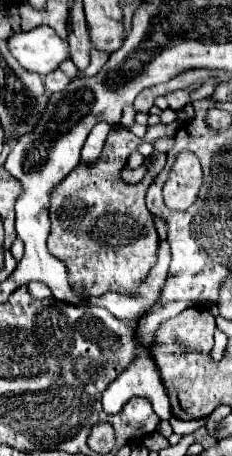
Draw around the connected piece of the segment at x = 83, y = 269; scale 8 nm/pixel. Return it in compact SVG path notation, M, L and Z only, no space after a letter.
M114 125L108 133L108 139L102 149L102 157L96 165L86 167L78 165L58 189L54 189L52 197L52 231L48 237L48 251L54 253L68 269L68 281L74 291L82 293L84 297L102 295L108 291L118 293L136 293L138 285L148 277L150 269L156 263L156 249L158 249L158 231L154 225L154 217L148 211L144 197L156 175L164 169L167 156L154 151L150 169L144 179L136 185L126 185L120 179L120 169L126 165L128 155L140 143L160 139L162 135L172 135L174 127L152 125L148 127L146 135L140 139L130 131Z

